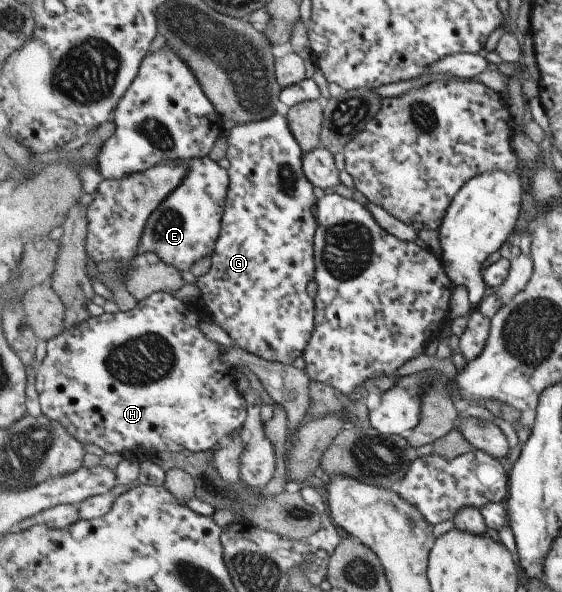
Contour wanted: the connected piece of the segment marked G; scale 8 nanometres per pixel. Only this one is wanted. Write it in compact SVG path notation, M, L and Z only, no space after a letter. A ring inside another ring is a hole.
M277 113L272 115L271 119L263 121L255 121L255 123L245 123L245 125L236 125L230 130L227 136L226 157L230 162L228 171L230 172L230 193L227 196L226 210L223 214L222 233L219 236L217 246L212 255L212 266L209 273L197 280L197 286L201 291L201 304L208 310L209 317L215 324L223 329L227 335L233 340L235 345L241 349L265 359L270 362L281 362L291 364L298 357L304 357L307 345L311 341L314 333L314 319L316 314L316 301L313 291L315 281L315 270L318 269L317 264L313 261L313 241L315 241L315 229L317 229L317 221L313 215L313 205L317 203L315 197L314 184L306 176L304 170L304 152L298 139L291 131L290 123L287 116Z

